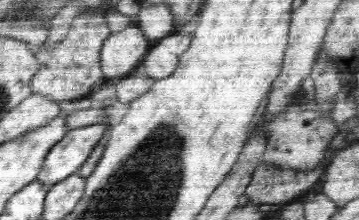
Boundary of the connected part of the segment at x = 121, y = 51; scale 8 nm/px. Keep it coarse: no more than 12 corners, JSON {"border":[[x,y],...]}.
{"border":[[136,22],[100,53],[106,81],[140,69],[152,44]]}

